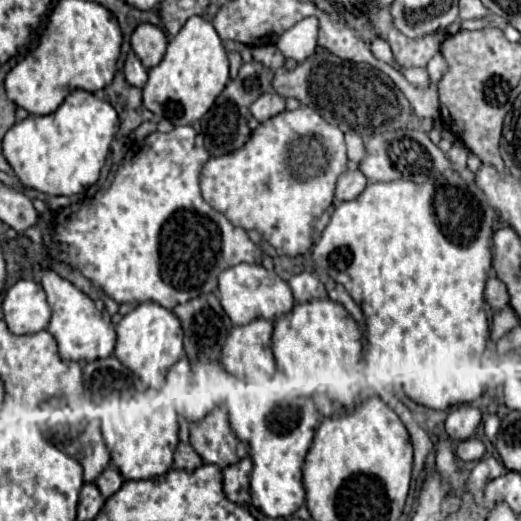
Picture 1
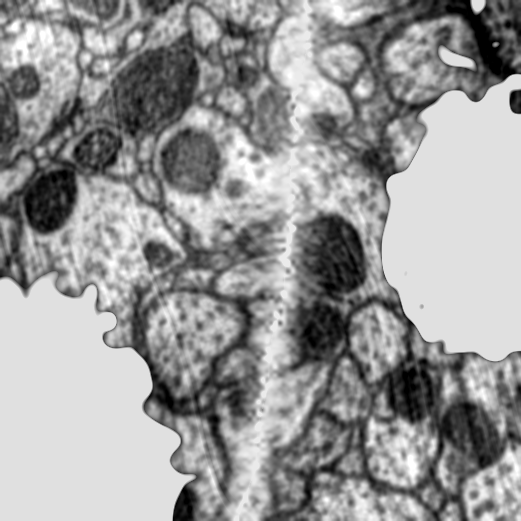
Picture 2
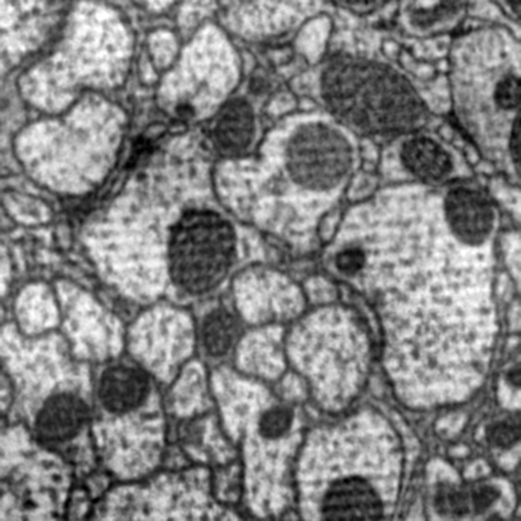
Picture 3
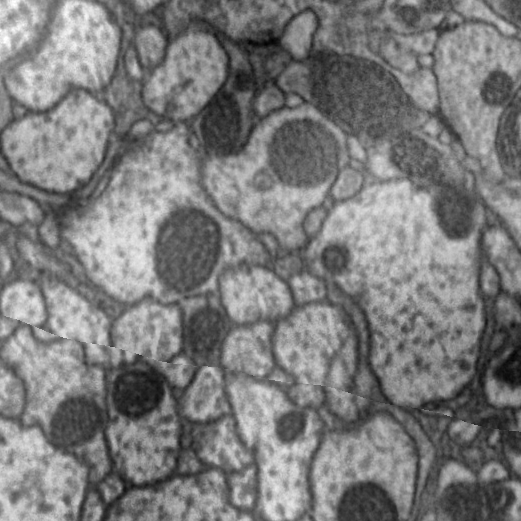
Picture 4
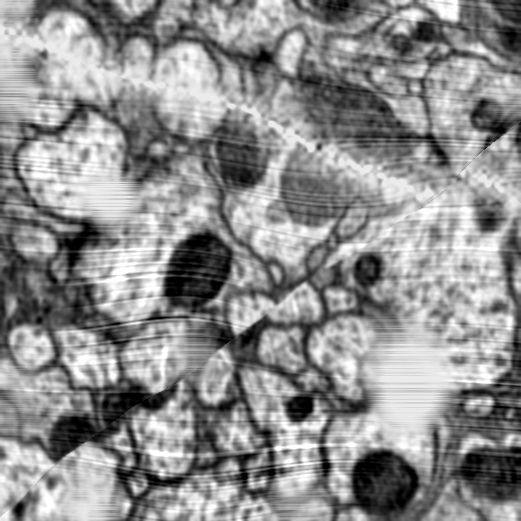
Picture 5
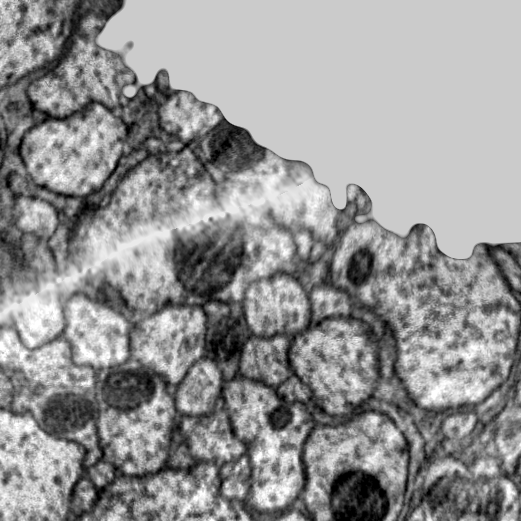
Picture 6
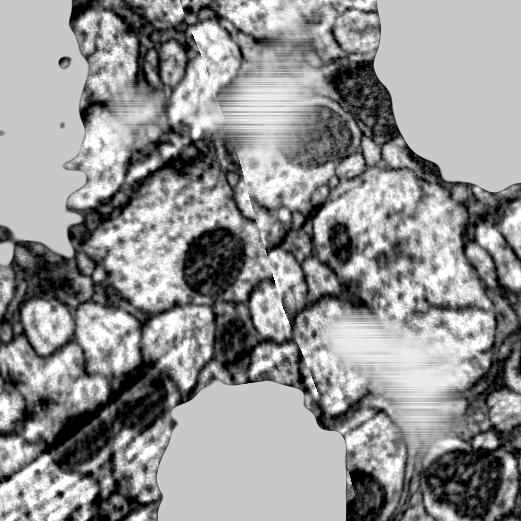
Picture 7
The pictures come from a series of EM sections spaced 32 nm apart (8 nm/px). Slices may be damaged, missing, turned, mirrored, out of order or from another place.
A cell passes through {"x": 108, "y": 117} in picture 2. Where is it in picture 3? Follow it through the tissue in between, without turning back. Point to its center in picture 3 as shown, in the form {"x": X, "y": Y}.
{"x": 378, "y": 103}

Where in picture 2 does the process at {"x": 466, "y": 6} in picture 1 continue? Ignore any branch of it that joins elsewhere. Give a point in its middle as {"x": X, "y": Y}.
{"x": 52, "y": 0}

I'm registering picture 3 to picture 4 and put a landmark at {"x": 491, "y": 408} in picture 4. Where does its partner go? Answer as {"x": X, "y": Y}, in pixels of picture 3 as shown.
{"x": 505, "y": 412}

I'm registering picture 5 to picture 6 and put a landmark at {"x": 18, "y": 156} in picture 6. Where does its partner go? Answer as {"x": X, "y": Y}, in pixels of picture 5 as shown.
{"x": 17, "y": 177}

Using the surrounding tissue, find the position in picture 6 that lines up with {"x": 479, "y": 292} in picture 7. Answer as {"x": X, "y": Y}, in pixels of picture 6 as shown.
{"x": 504, "y": 289}

